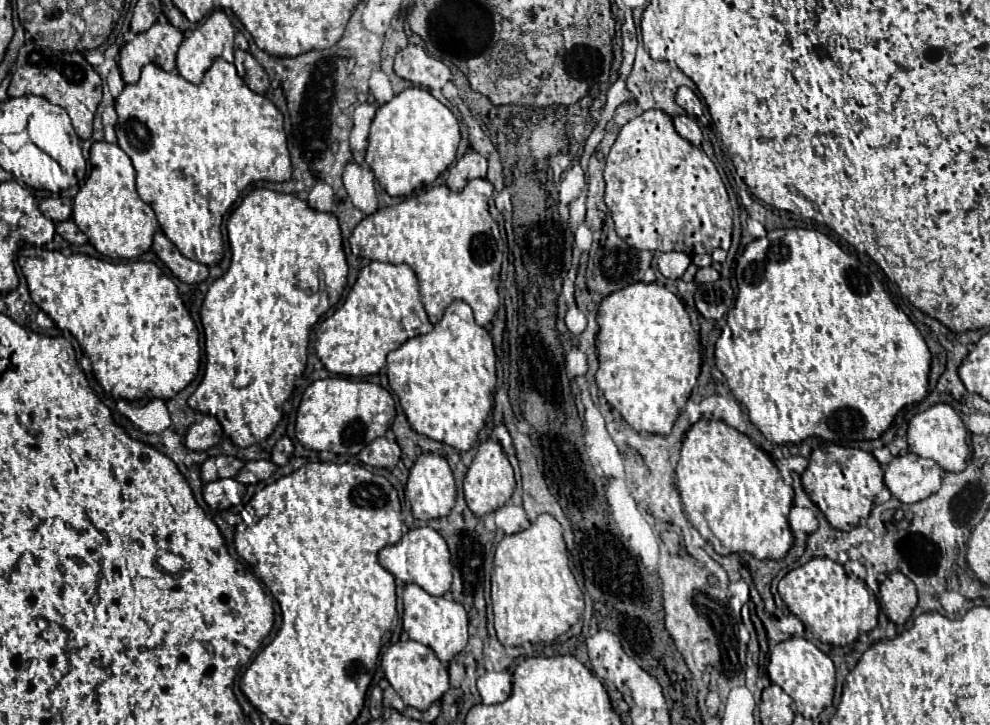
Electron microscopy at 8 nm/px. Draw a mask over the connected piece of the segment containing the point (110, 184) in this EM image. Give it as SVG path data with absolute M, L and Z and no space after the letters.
M96 141L90 149L90 175L74 197L72 219L90 239L98 253L110 259L134 259L152 247L152 237L158 231L158 219L146 205L134 185L136 173L130 157L106 141Z

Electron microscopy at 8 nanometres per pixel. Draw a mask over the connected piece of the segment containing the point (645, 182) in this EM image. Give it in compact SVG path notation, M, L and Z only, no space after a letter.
M644 111L620 129L606 157L604 181L604 203L610 209L618 237L622 237L630 247L652 253L682 251L688 255L712 253L716 247L728 251L732 237L732 207L726 187L710 157L678 135L672 125L672 117L664 111Z

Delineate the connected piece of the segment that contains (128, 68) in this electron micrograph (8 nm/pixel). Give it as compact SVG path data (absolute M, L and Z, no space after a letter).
M154 23L148 31L138 33L120 49L120 71L126 83L136 83L140 69L156 63L164 71L176 69L176 53L182 43L182 31L170 23Z

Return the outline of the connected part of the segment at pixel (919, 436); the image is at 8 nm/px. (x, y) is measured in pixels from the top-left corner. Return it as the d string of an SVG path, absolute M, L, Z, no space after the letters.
M936 403L932 407L928 407L926 411L916 413L908 421L906 439L908 439L908 449L914 455L934 459L944 471L960 473L962 469L966 469L966 465L970 461L970 449L972 449L970 433L966 431L958 413L946 403Z

